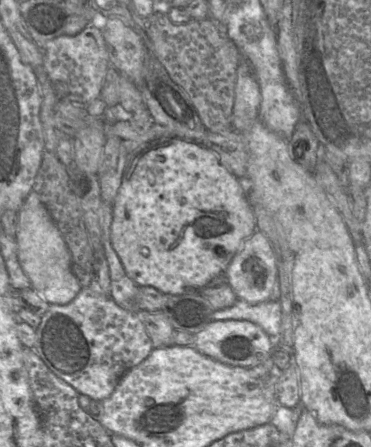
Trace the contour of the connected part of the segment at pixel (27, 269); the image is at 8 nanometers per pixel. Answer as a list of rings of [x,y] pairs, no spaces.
[[[31,191],[18,213],[16,235],[18,260],[23,272],[31,282],[31,287],[49,305],[66,305],[82,289],[72,271],[69,249],[45,205],[36,192]]]

